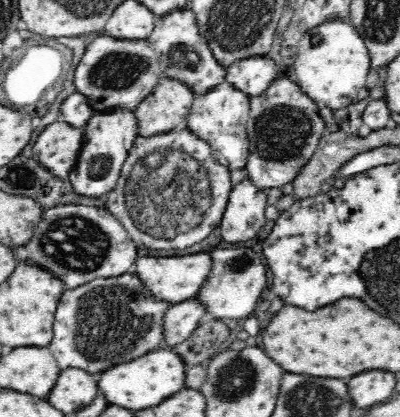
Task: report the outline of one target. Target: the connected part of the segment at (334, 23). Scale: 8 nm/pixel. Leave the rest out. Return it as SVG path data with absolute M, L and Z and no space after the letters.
M331 19L321 26L313 26L298 42L292 67L301 89L315 101L331 109L343 109L353 104L357 93L366 86L370 74L370 55L363 39L349 21Z

